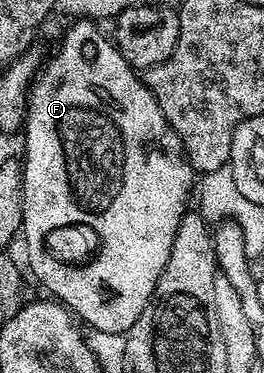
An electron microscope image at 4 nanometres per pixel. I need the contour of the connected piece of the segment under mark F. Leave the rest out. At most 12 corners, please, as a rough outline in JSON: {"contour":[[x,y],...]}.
{"contour":[[91,19],[27,98],[27,265],[127,334],[192,196]]}

